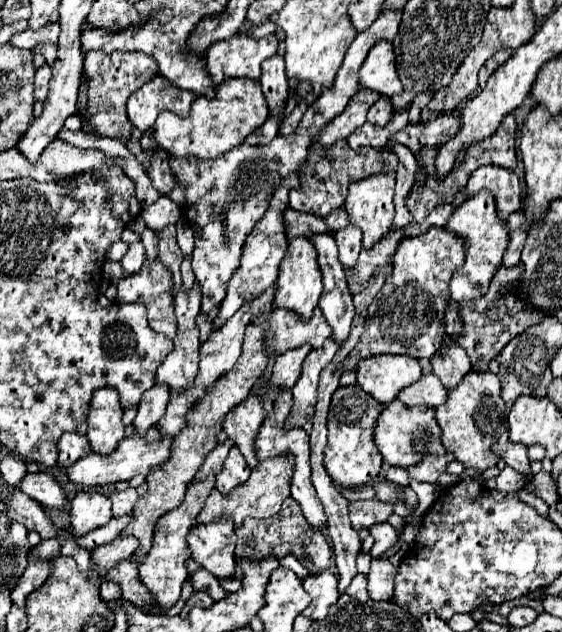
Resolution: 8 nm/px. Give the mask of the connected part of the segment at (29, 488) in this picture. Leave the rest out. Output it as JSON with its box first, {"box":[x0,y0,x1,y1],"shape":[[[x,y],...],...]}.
{"box":[20,473,68,509],"shape":[[[28,473],[20,485],[20,491],[46,507],[64,509],[68,503],[64,487],[48,473]]]}

